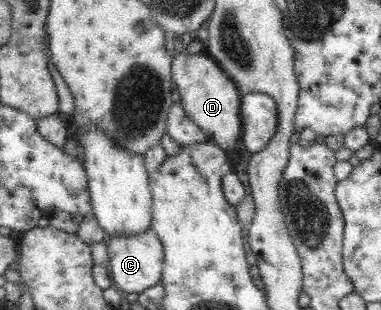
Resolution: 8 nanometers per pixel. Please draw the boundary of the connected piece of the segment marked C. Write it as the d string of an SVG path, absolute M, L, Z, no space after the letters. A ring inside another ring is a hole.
M153 228L138 235L110 236L107 245L110 255L109 276L118 291L140 294L161 283L165 267L165 248Z

